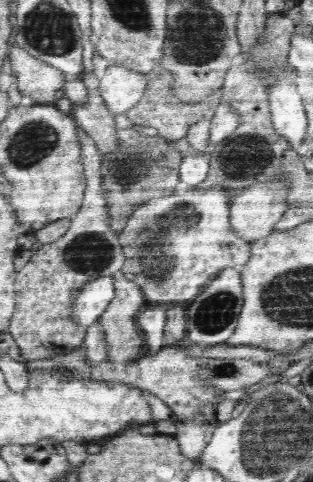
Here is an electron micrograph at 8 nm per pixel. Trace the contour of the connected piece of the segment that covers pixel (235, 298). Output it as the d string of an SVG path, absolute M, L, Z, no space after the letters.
M226 268L219 271L205 286L204 289L187 304L186 334L192 343L212 345L225 343L237 328L239 314L244 306L242 293L242 278L239 270Z

